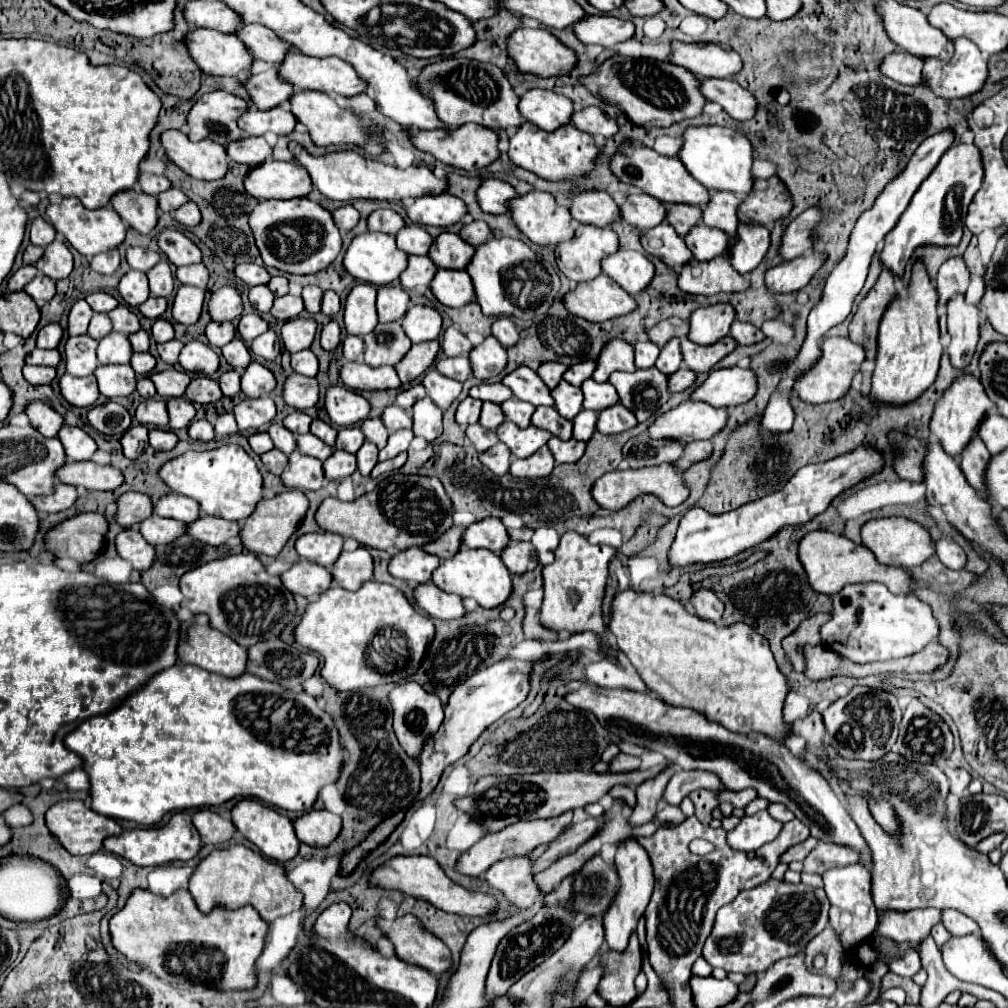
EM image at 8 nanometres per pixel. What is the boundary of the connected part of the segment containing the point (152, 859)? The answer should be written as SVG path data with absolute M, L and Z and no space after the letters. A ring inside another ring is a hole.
M178 812L170 818L170 822L164 828L134 828L124 830L120 836L110 836L104 840L104 848L108 852L114 852L126 860L130 860L134 866L158 866L172 860L192 860L198 856L202 848L200 834L196 826L192 824L190 812Z

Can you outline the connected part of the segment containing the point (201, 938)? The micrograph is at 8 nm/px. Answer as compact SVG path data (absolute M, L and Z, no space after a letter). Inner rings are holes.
M134 890L126 906L112 916L110 932L118 952L150 968L158 978L228 992L256 988L256 960L262 954L268 924L250 906L234 912L222 912L218 908L218 912L202 916L194 908L188 890L178 890L168 898L152 894L150 890Z

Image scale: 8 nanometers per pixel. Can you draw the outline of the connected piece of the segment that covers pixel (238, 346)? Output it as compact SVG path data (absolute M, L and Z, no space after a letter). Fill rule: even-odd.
M234 338L230 344L226 344L222 348L222 354L224 358L228 360L228 364L238 370L238 372L244 372L248 368L248 364L252 362L252 356L248 352L248 348L244 346L244 342L240 338Z

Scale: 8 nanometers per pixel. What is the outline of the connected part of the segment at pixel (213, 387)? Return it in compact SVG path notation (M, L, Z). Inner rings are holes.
M196 376L196 378L192 378L192 382L186 390L186 398L190 402L198 402L198 404L212 404L212 402L222 400L222 390L216 380L212 380L208 376Z

